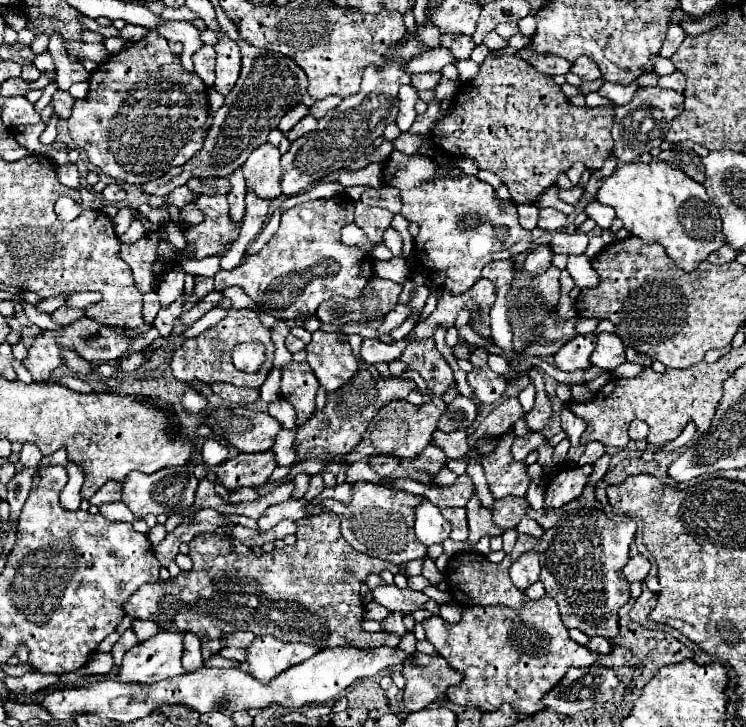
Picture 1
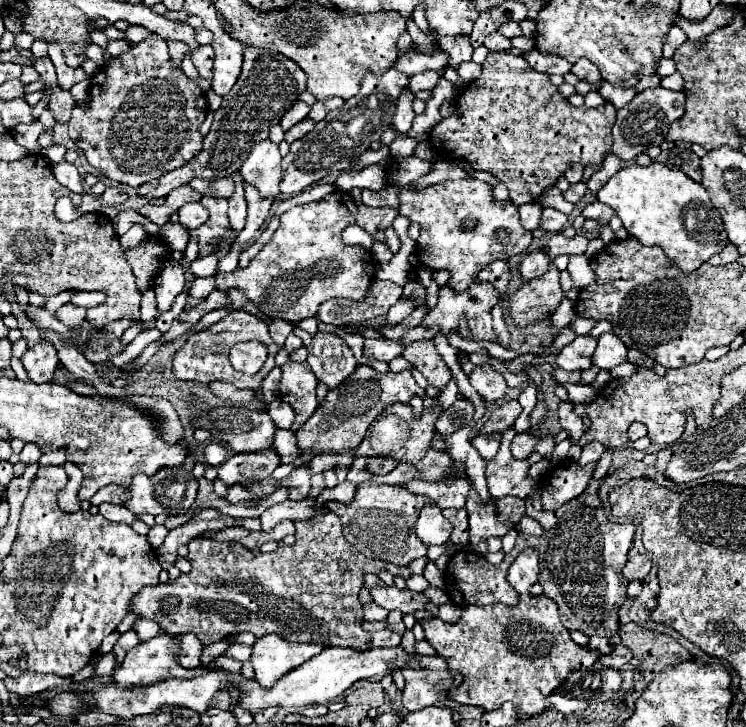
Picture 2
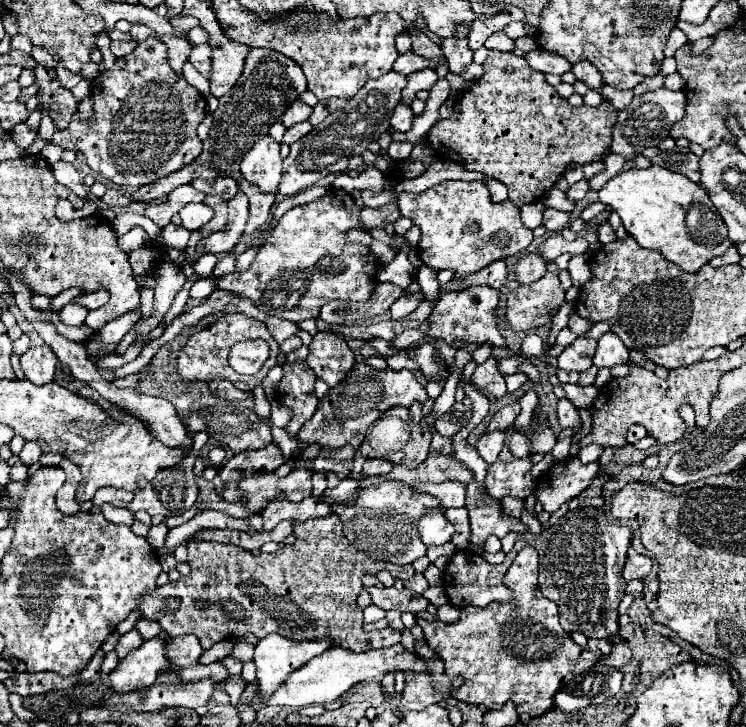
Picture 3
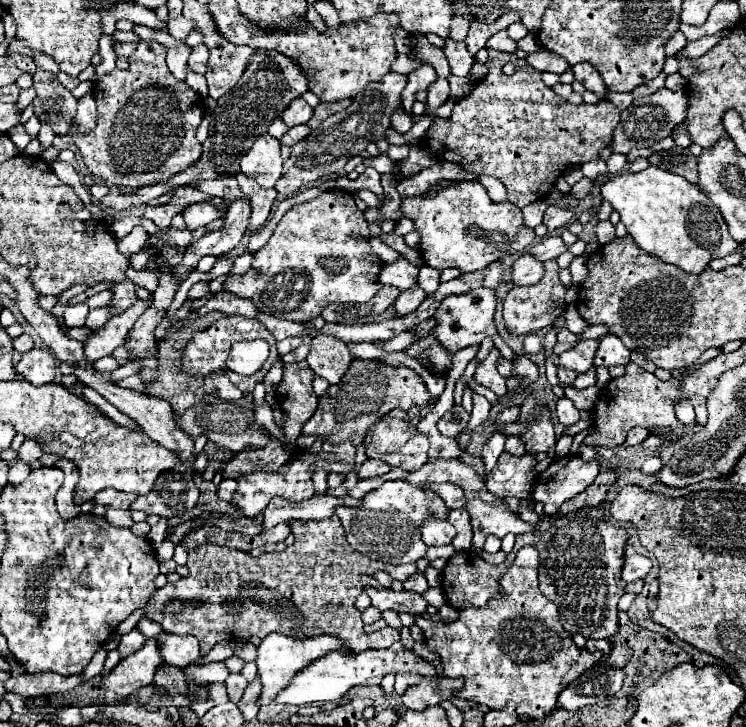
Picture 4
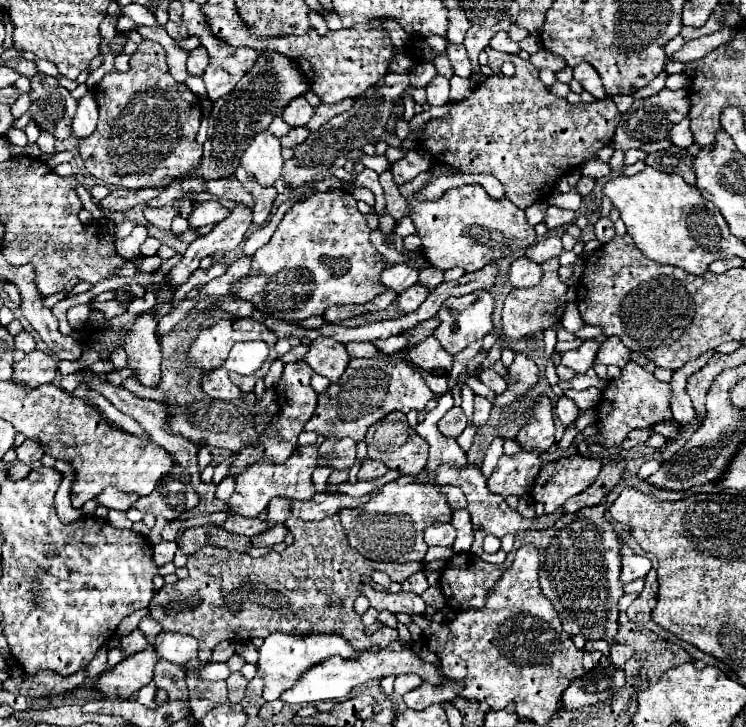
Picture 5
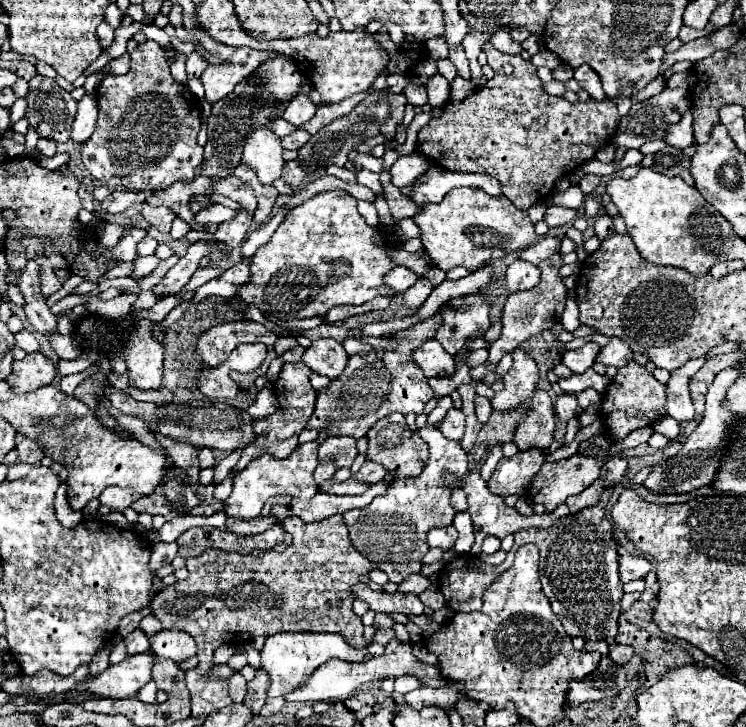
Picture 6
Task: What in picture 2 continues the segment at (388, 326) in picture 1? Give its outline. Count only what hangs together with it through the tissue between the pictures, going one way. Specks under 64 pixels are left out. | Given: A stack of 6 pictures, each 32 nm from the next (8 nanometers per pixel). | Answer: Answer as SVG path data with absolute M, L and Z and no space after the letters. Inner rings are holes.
M400 298L400 300L388 310L388 324L398 324L400 320L404 320L404 318L412 312L414 306L418 306L416 300L412 300L412 298Z

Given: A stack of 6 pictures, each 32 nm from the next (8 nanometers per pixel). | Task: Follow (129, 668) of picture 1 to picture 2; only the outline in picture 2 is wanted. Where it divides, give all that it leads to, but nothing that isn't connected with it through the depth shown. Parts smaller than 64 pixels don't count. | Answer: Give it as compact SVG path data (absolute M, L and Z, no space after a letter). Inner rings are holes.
M158 634L156 638L142 642L140 646L136 646L136 650L130 650L126 654L120 668L114 670L112 682L120 684L122 688L134 688L150 686L164 678L189 679L208 670L223 670L212 663L197 669L180 668L180 664L176 662L176 654L176 650L166 648L166 634Z

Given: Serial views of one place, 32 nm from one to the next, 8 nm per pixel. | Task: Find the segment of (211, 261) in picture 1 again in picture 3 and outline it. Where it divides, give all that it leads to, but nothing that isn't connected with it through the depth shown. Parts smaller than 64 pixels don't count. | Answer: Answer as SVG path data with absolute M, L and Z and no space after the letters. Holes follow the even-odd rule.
M204 254L204 258L200 258L200 262L196 264L196 266L192 266L194 268L194 272L196 274L200 274L200 276L210 276L212 274L212 270L214 270L214 266L216 266L216 262L218 262L218 256L214 256L214 254Z

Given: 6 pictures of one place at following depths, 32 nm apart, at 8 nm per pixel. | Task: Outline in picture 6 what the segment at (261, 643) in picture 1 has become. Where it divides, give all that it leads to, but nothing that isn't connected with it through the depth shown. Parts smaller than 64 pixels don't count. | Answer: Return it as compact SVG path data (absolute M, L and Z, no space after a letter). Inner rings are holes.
M278 632L270 638L266 638L264 650L260 652L262 656L262 670L270 676L270 688L268 696L280 696L294 692L300 688L312 670L320 668L324 662L338 658L344 662L362 662L364 660L364 650L362 648L352 648L340 638L340 634L320 634L320 632Z

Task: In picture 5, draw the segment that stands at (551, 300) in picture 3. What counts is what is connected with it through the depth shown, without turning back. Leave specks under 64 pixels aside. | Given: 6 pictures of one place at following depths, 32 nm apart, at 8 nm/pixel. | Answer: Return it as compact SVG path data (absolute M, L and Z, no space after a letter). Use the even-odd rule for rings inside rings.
M550 258L546 262L540 264L542 266L542 280L540 284L528 288L528 290L512 290L508 296L506 296L506 302L504 302L504 310L502 310L502 336L492 348L490 348L490 354L486 358L486 362L482 364L482 372L478 376L480 382L484 382L486 386L490 386L490 390L494 390L496 394L502 394L506 390L506 382L500 374L496 374L492 370L494 362L500 360L502 356L502 350L504 348L512 348L512 344L516 344L518 340L522 338L530 338L534 336L536 332L540 330L546 330L546 328L552 328L556 322L560 322L560 316L564 314L564 306L566 306L566 284L560 280L558 276L558 268L560 268L560 262L558 258ZM556 312L558 312L558 318L556 318Z

